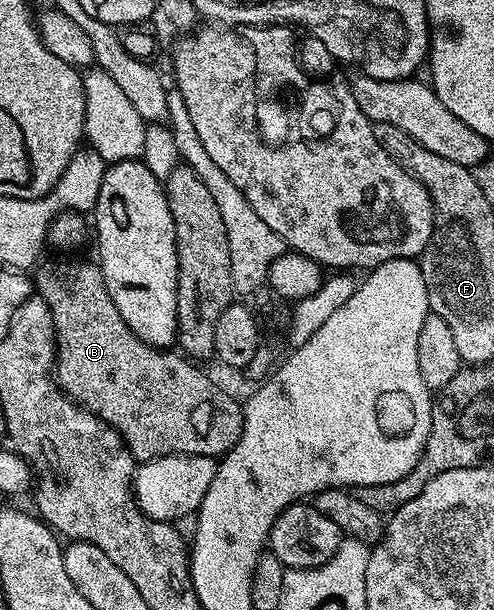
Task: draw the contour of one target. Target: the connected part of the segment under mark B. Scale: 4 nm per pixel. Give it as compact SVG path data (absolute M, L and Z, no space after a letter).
M42 261L36 267L35 273L37 275L34 273L31 281L36 293L47 304L47 308L51 308L51 320L53 321L55 336L57 337L55 377L57 385L61 387L61 390L68 398L72 398L78 406L84 406L95 417L101 418L110 428L117 431L117 435L125 441L125 447L133 453L134 459L138 463L150 462L153 458L162 458L168 454L194 454L195 456L217 458L233 449L233 445L240 440L241 433L243 432L243 416L245 415L245 411L240 401L232 399L222 389L211 384L206 371L202 367L197 367L200 365L194 364L184 353L176 352L177 354L172 354L174 352L172 349L148 346L143 340L139 340L139 336L135 336L135 332L131 332L131 328L127 328L123 316L119 316L119 308L115 308L115 300L111 300L111 292L107 292L107 284L101 275L101 267L96 261L44 262Z

